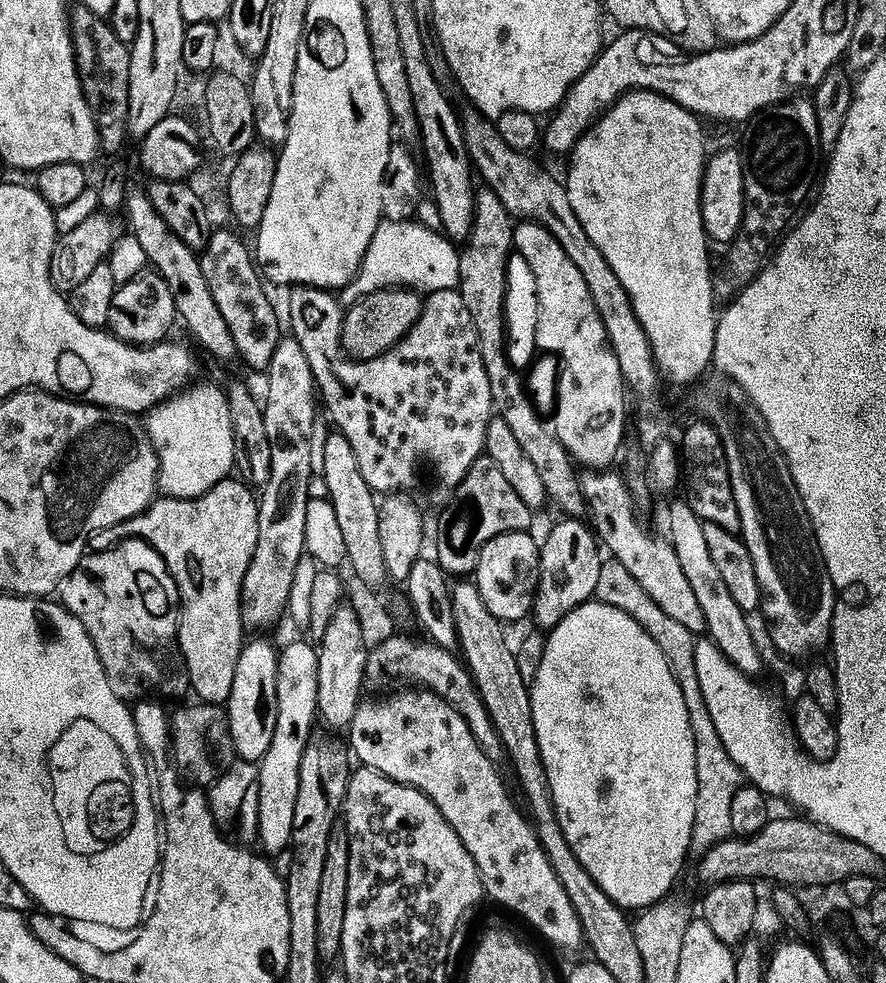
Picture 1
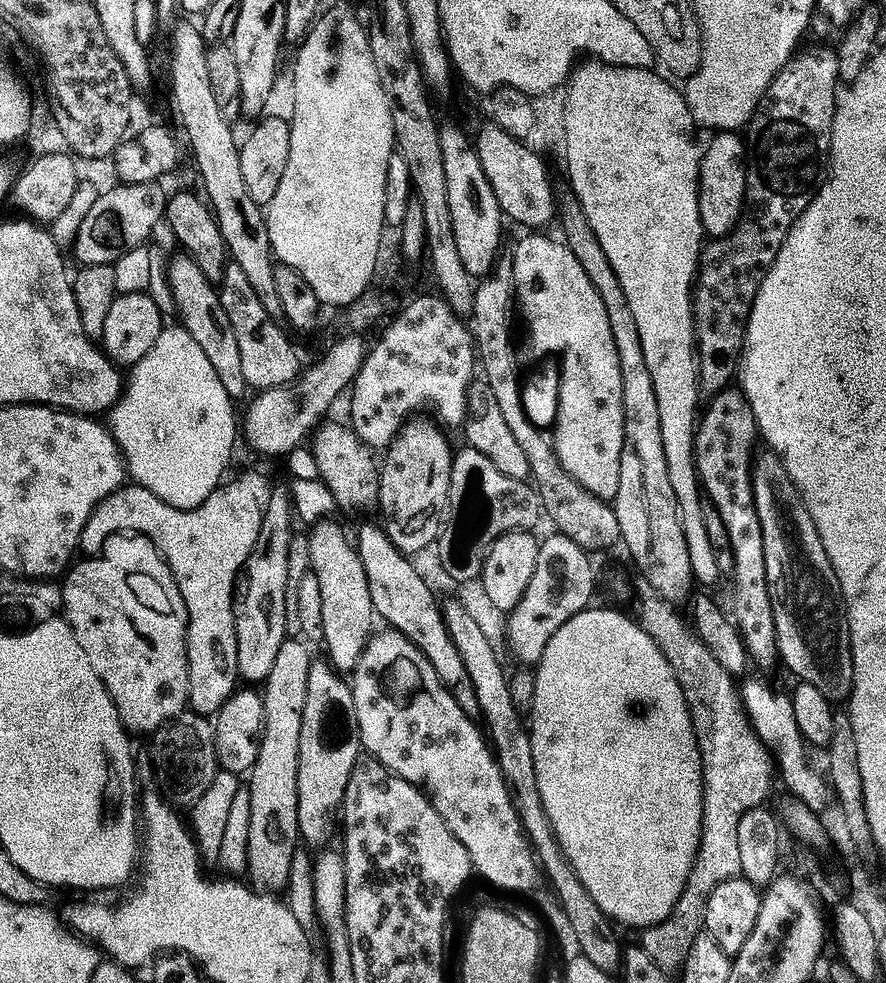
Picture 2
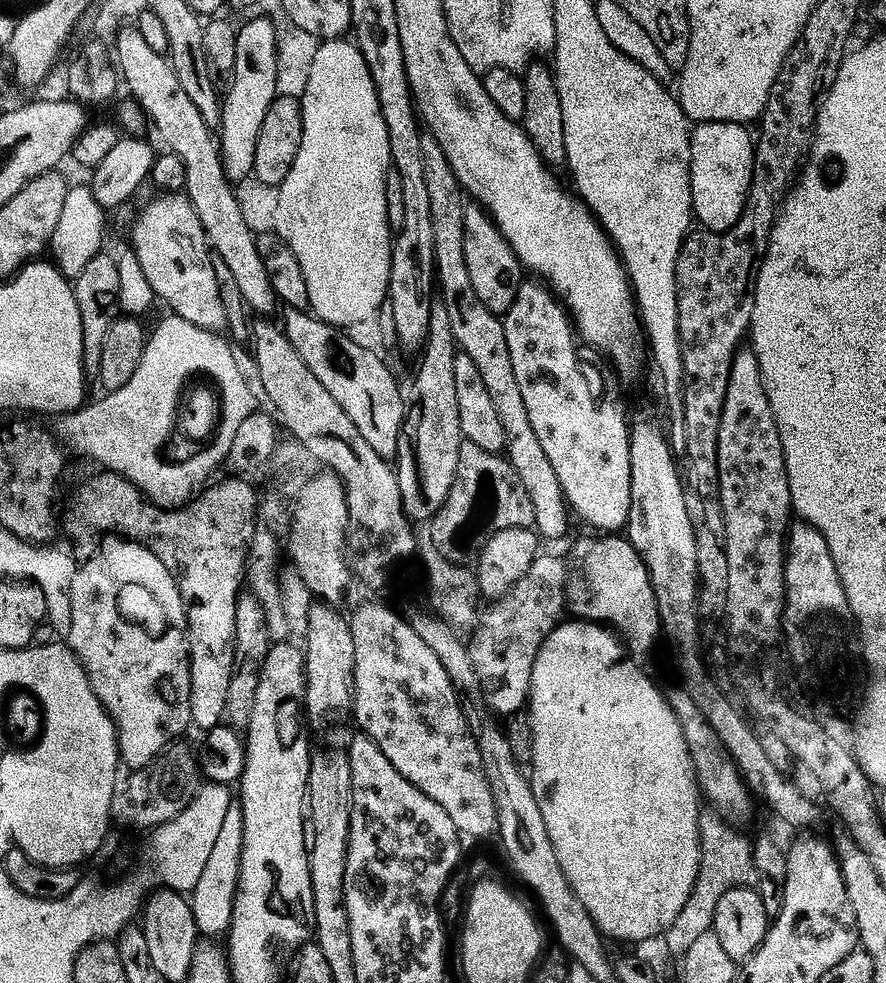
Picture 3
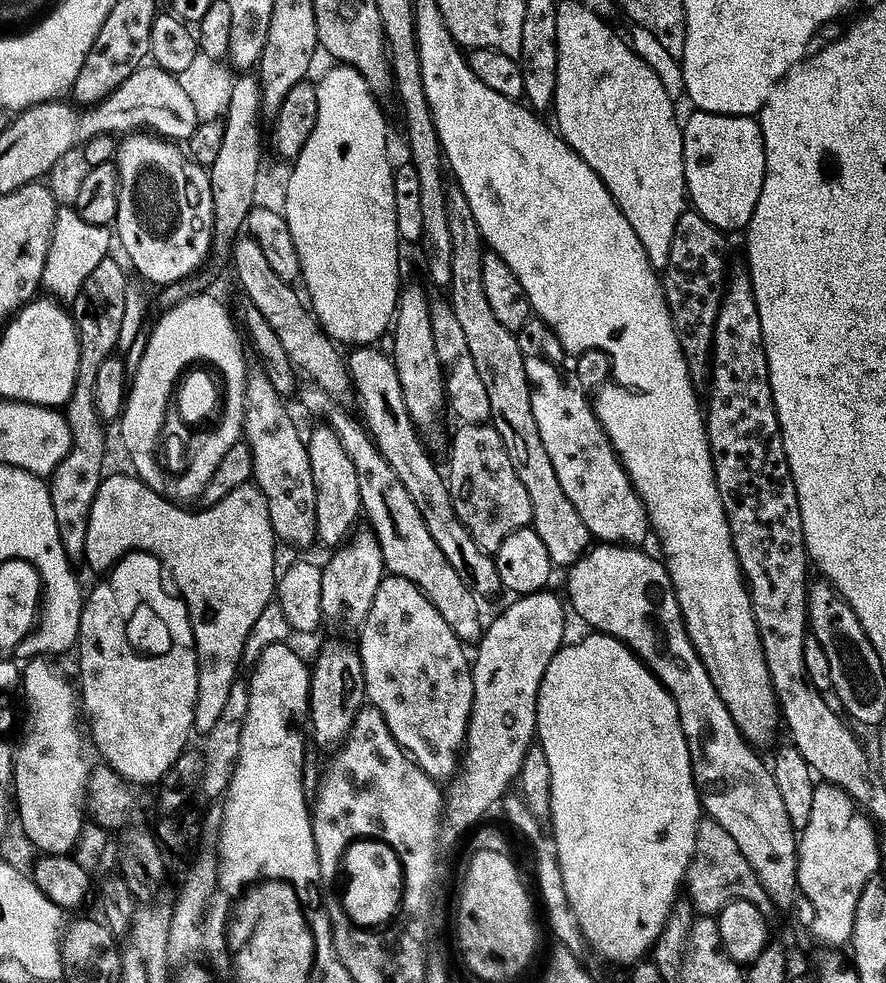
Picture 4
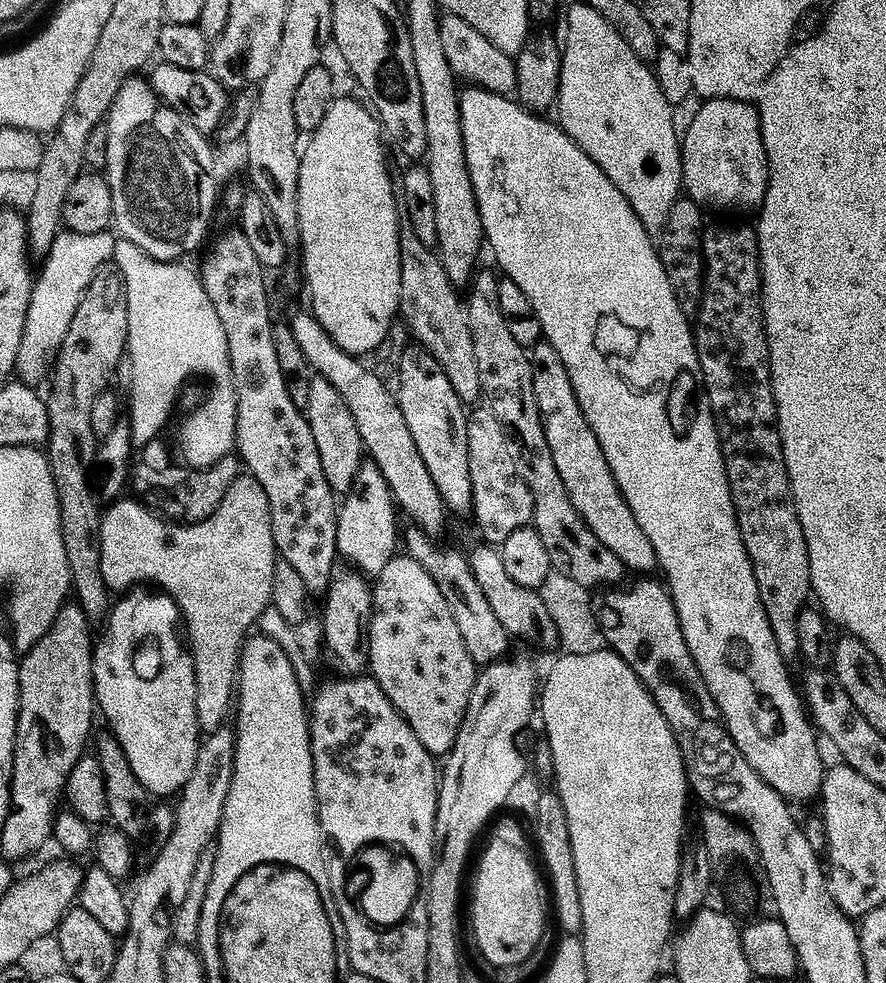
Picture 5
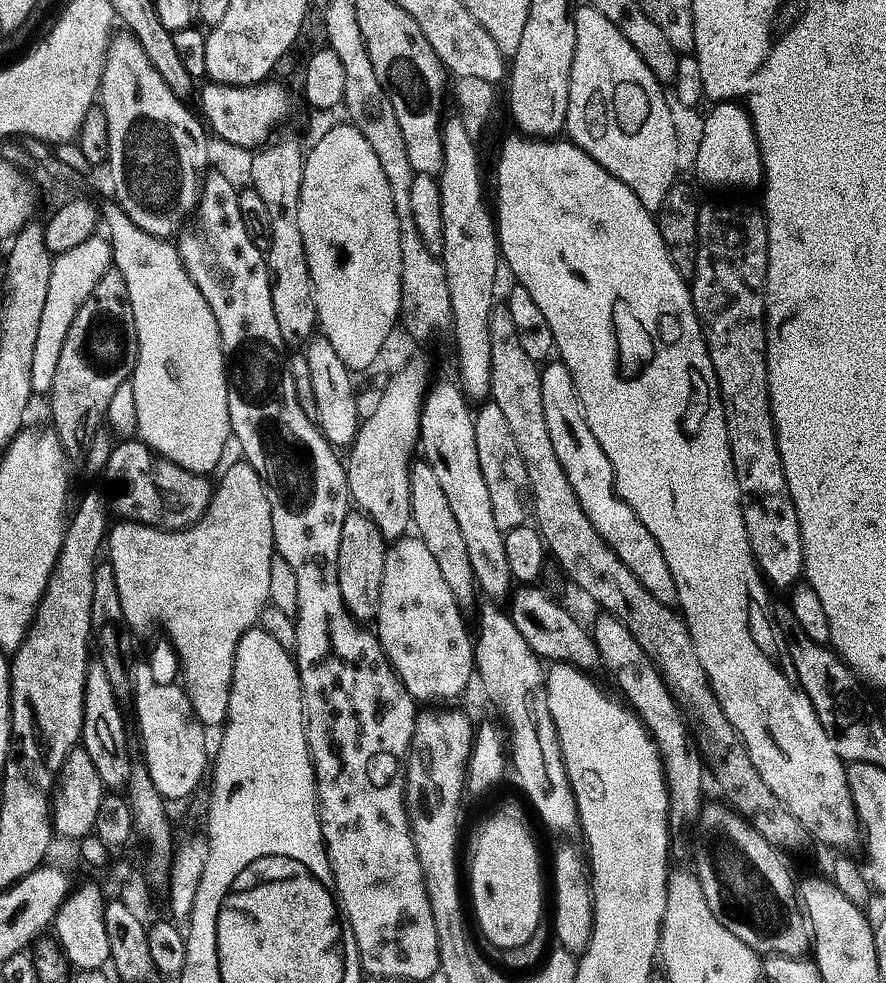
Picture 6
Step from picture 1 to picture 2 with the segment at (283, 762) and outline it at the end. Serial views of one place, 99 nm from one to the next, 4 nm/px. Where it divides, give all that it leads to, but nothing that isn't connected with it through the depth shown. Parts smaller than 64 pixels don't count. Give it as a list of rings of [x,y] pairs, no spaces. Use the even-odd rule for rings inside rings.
[[[287,639],[282,646],[282,650],[278,650],[278,659],[274,661],[274,670],[270,670],[270,678],[263,685],[262,695],[264,697],[264,709],[266,710],[266,726],[264,727],[264,741],[262,742],[262,746],[260,747],[260,757],[258,758],[258,762],[256,763],[256,767],[252,769],[250,773],[250,787],[252,790],[252,813],[250,814],[250,836],[249,836],[249,850],[248,850],[248,869],[247,875],[252,875],[251,883],[255,885],[257,889],[263,890],[269,894],[280,894],[280,891],[283,890],[284,887],[288,884],[288,879],[292,876],[292,863],[296,860],[296,844],[299,845],[301,843],[300,839],[300,827],[298,826],[298,742],[302,738],[302,718],[304,717],[304,707],[306,706],[306,686],[308,685],[308,679],[310,678],[310,666],[312,665],[312,661],[314,659],[313,653],[308,653],[310,650],[309,645],[307,643],[301,642],[299,639]]]

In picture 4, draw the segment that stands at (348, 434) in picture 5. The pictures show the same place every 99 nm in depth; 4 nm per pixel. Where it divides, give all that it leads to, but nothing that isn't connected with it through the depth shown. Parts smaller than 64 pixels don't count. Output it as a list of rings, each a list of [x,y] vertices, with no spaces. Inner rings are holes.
[[[330,428],[314,431],[312,436],[309,435],[307,445],[314,477],[317,541],[334,550],[353,533],[354,524],[363,513],[357,470],[341,446],[341,440]]]

